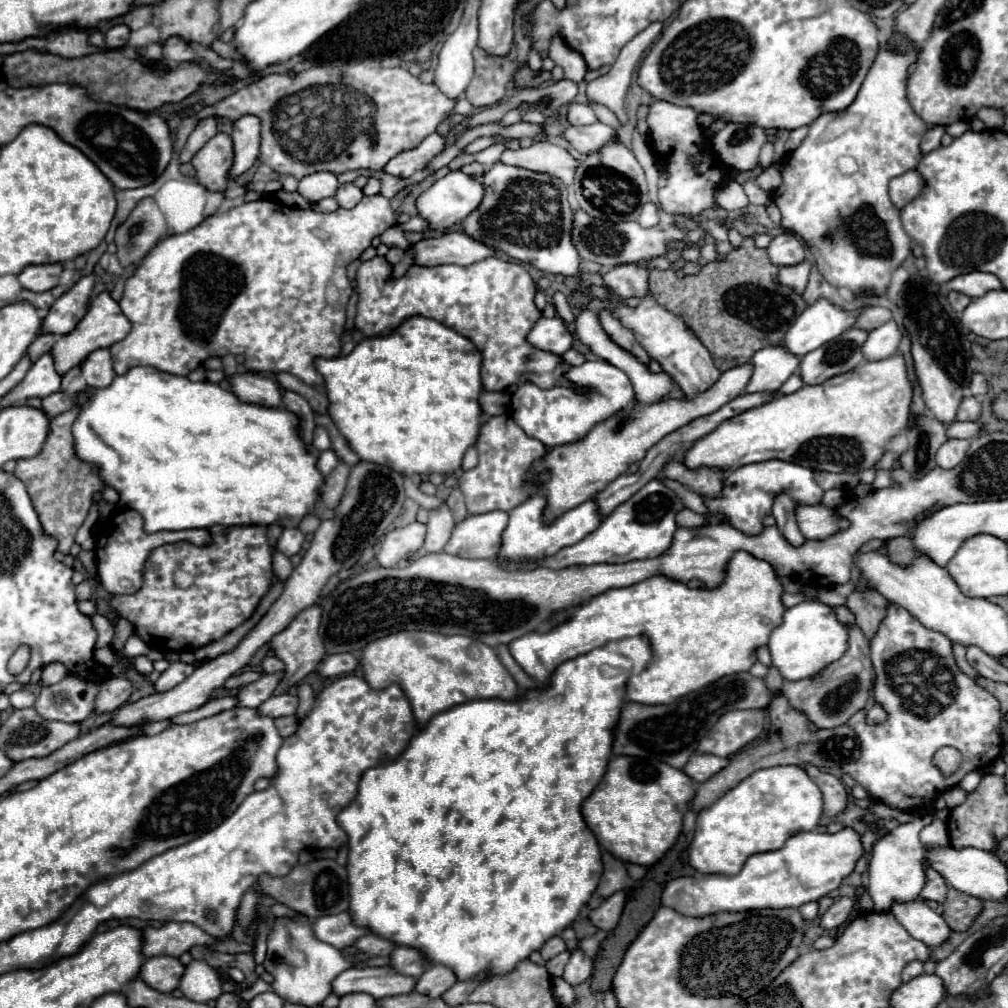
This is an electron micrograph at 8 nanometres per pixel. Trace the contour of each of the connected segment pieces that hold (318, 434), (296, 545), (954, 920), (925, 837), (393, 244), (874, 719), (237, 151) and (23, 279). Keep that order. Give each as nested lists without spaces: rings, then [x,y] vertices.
[[[316,428],[314,430],[314,448],[316,450],[330,450],[330,438],[328,438],[328,432],[324,428]]]
[[[284,528],[282,536],[278,538],[276,548],[278,548],[282,554],[292,556],[292,554],[298,554],[298,552],[300,552],[302,542],[304,542],[304,534],[302,534],[298,528]]]
[[[952,888],[944,900],[942,916],[952,930],[968,930],[980,910],[982,910],[982,902],[978,898],[962,894]]]
[[[934,818],[934,822],[930,822],[930,826],[924,826],[922,832],[920,832],[920,842],[924,846],[930,846],[930,844],[948,846],[950,840],[948,840],[948,830],[946,830],[944,820]]]
[[[390,226],[388,230],[384,230],[380,234],[380,242],[386,244],[388,248],[402,248],[402,250],[408,250],[410,248],[408,240],[404,238],[404,232],[398,226]]]
[[[874,704],[874,706],[870,706],[870,708],[866,710],[866,722],[868,722],[868,724],[878,724],[878,722],[882,722],[884,718],[886,718],[886,712],[884,712],[884,708],[878,706],[878,704]]]
[[[242,116],[238,122],[234,122],[232,142],[234,142],[234,162],[232,168],[228,170],[230,180],[238,178],[240,174],[254,166],[260,148],[260,120],[256,116]]]
[[[40,264],[40,266],[28,266],[18,274],[20,284],[26,290],[32,292],[46,292],[54,288],[62,274],[62,264]]]

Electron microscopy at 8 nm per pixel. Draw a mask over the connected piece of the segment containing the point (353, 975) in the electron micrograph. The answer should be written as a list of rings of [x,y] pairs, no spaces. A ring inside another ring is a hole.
[[[390,966],[382,968],[348,968],[338,978],[334,978],[332,992],[336,996],[346,996],[354,992],[364,992],[374,998],[408,994],[414,990],[416,978],[402,976]]]

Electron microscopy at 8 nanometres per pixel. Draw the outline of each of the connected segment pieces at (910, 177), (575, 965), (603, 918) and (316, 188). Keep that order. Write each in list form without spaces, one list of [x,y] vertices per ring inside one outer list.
[[[910,170],[910,172],[890,180],[888,194],[890,194],[890,200],[894,202],[894,206],[900,210],[922,192],[922,186],[924,186],[922,176],[916,170]]]
[[[576,948],[576,950],[570,954],[570,960],[568,960],[566,968],[564,968],[564,976],[562,976],[562,978],[564,978],[568,984],[576,986],[576,984],[588,980],[590,974],[592,974],[592,960],[590,960],[580,948]]]
[[[616,892],[616,894],[608,896],[598,908],[590,910],[588,920],[600,930],[612,930],[620,920],[624,900],[626,900],[626,892]]]
[[[316,172],[300,180],[298,192],[308,200],[308,202],[320,202],[322,198],[334,196],[338,190],[338,180],[330,172]]]

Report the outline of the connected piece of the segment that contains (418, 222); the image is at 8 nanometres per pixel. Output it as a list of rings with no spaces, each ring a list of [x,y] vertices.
[[[412,216],[408,222],[404,222],[404,224],[398,224],[398,226],[402,226],[402,230],[414,230],[414,232],[424,232],[426,228],[428,228],[428,224],[426,224],[426,220],[422,220],[422,218],[418,218],[418,216]]]

